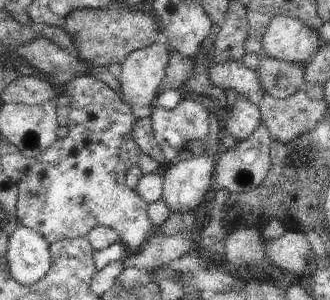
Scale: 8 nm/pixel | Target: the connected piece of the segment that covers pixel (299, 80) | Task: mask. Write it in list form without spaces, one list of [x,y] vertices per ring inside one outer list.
[[[262,55],[256,72],[260,85],[274,98],[287,98],[305,87],[304,66],[296,62],[266,58]]]

